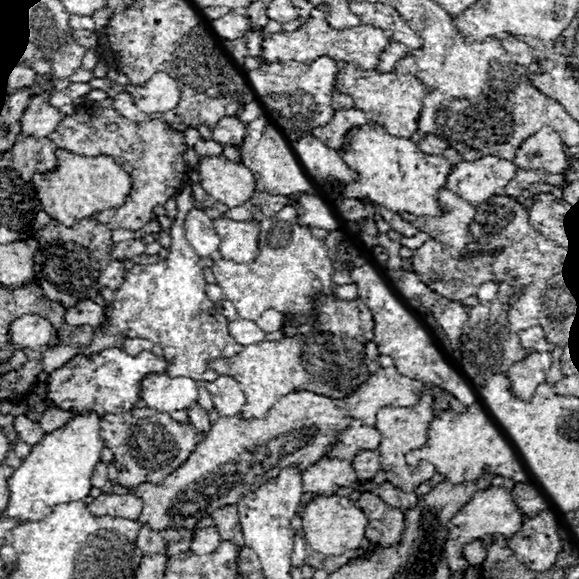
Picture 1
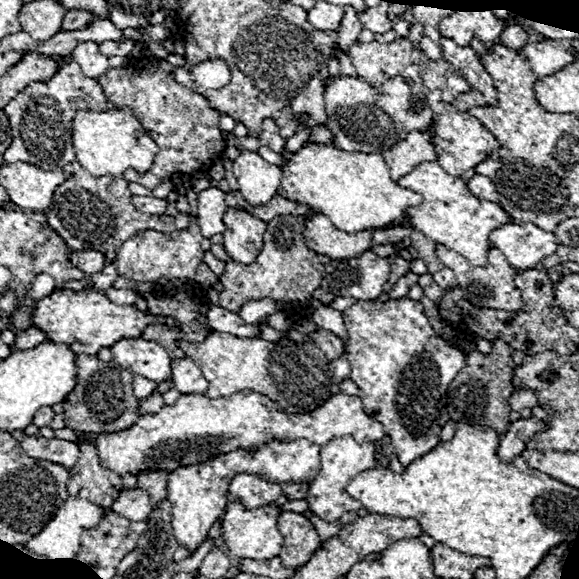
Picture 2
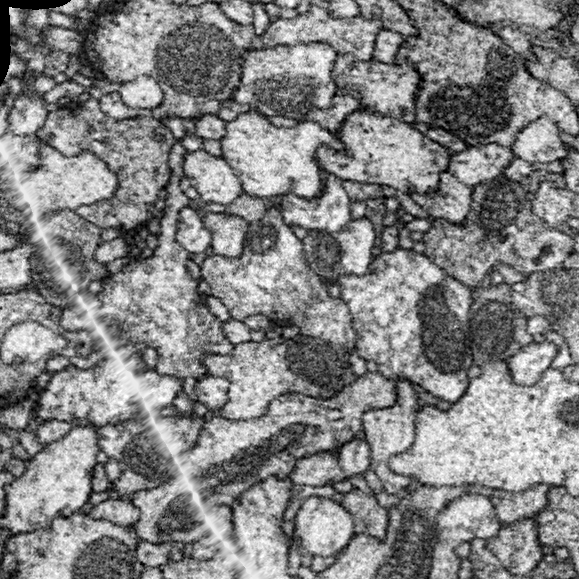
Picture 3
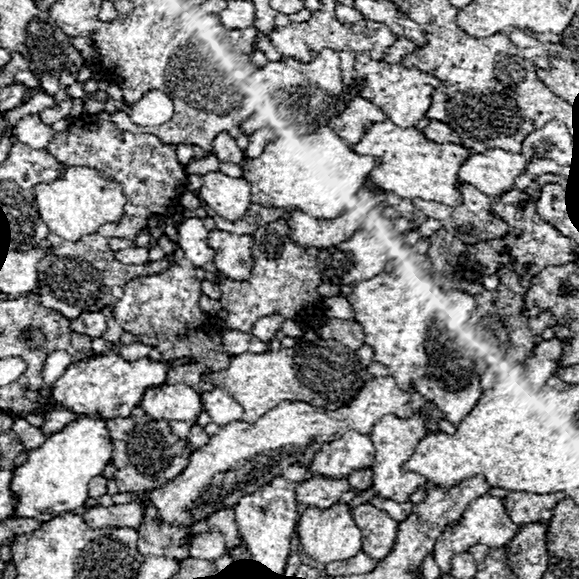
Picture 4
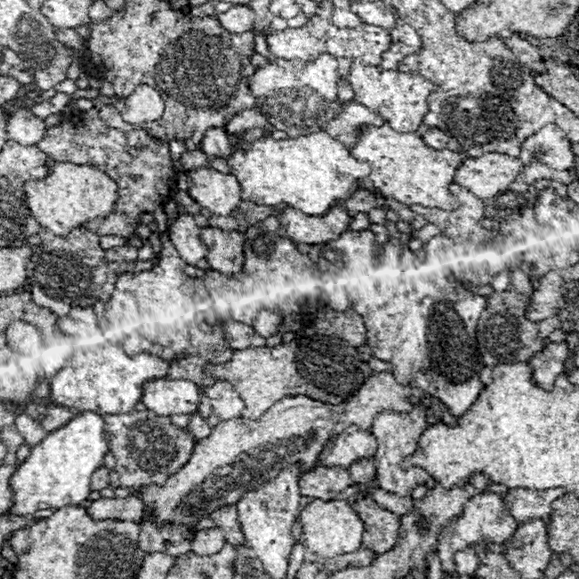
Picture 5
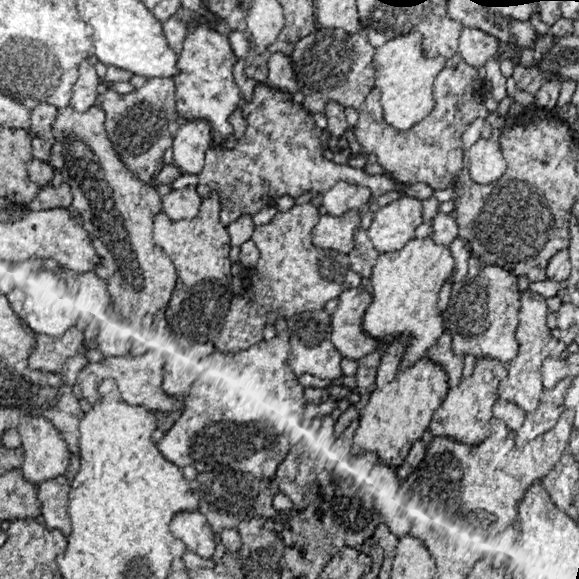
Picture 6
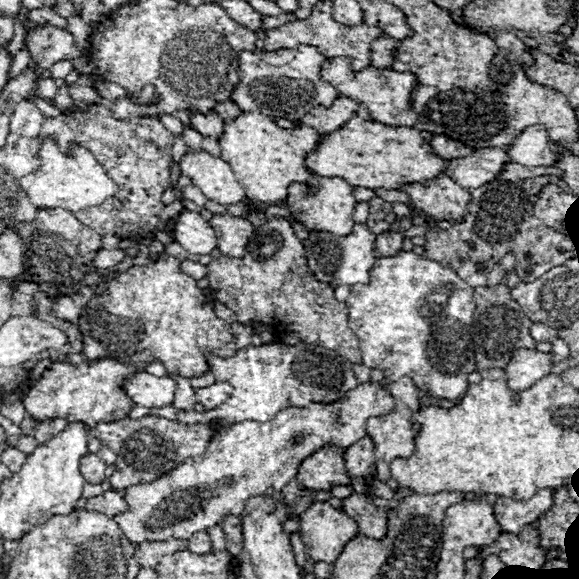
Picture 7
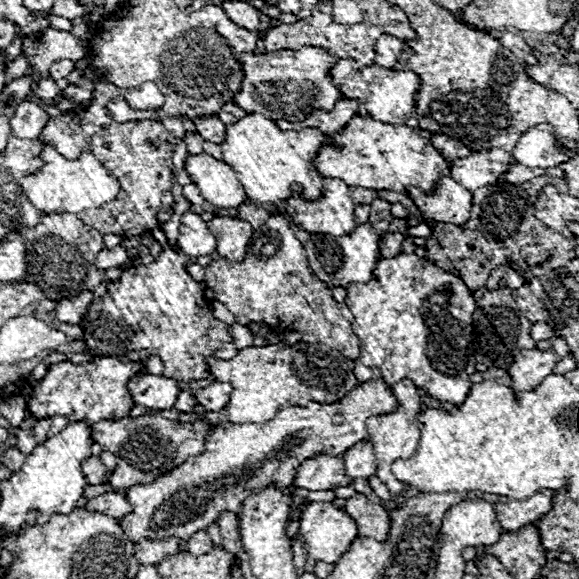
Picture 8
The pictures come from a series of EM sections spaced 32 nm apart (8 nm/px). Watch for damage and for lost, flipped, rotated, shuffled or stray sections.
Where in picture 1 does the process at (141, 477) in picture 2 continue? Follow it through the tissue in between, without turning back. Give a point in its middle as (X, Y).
(227, 519)

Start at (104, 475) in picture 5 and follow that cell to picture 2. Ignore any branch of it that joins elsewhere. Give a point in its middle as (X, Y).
(45, 416)

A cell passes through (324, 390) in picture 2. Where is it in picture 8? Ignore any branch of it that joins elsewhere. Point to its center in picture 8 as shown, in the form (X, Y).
(263, 379)

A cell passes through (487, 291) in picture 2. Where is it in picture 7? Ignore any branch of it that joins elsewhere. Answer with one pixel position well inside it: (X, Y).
(444, 201)

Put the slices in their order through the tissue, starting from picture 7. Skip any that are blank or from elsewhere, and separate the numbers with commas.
7, 8, 3, 6, 1, 5, 4, 2

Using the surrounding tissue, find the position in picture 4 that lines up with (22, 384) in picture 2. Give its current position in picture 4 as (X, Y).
(66, 464)

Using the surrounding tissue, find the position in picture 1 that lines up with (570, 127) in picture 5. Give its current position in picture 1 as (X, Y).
(568, 130)

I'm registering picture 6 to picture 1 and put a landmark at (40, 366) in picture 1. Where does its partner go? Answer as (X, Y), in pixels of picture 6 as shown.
(230, 26)

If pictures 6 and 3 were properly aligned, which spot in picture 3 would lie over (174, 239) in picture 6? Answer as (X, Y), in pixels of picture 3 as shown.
(250, 398)

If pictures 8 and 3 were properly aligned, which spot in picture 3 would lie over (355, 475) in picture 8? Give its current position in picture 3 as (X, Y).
(351, 470)

